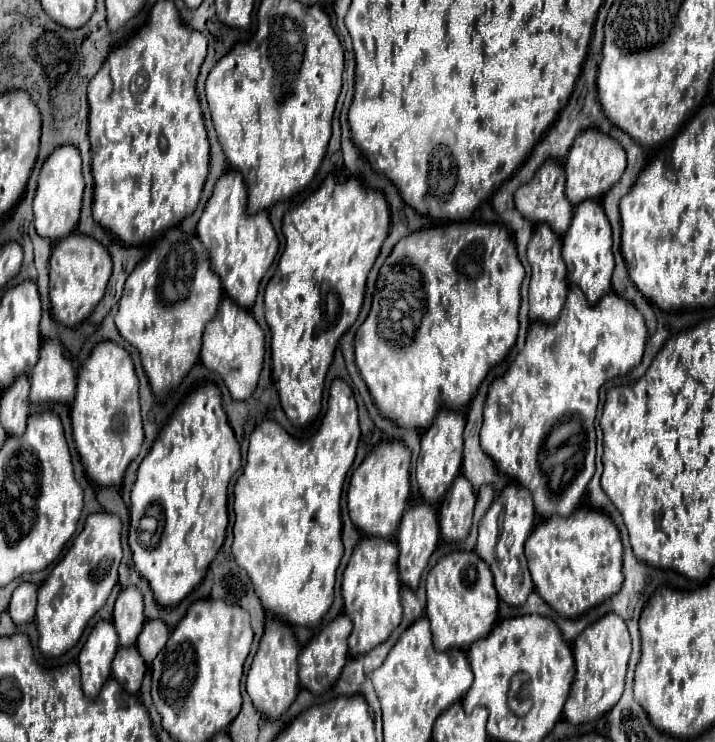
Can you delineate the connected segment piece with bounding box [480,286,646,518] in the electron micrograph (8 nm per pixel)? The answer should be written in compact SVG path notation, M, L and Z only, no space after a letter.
M570 286L560 318L554 324L532 322L524 350L516 356L508 372L492 382L484 404L480 446L484 454L492 458L496 468L500 468L500 472L530 490L536 512L542 518L570 516L572 510L580 504L580 498L594 474L594 418L600 386L608 378L622 376L630 368L638 366L644 354L644 346L646 324L634 304L628 304L616 294L606 294L598 300L596 306L592 306L584 300L584 294L576 286Z

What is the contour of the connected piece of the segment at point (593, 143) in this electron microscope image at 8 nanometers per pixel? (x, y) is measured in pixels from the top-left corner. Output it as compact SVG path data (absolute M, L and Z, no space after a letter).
M588 128L588 130L580 132L574 138L574 144L572 144L572 148L566 156L566 164L564 164L568 200L576 206L588 198L604 196L604 192L608 192L608 188L612 188L612 184L616 184L616 180L620 180L624 168L626 168L626 152L614 138L610 138L604 132L598 132L596 128Z

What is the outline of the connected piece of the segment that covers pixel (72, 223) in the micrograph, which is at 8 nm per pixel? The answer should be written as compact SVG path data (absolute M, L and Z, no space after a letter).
M74 144L58 146L44 162L38 176L38 190L34 196L34 226L38 236L60 240L68 236L68 232L76 230L80 208L84 194L84 178L82 178L82 160L80 150Z

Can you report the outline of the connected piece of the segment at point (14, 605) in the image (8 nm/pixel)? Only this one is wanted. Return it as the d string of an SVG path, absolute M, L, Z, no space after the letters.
M22 582L14 590L10 606L8 606L8 612L10 612L12 620L14 620L14 624L20 626L20 624L26 624L26 622L34 620L36 592L38 592L38 586L32 584L32 582Z

